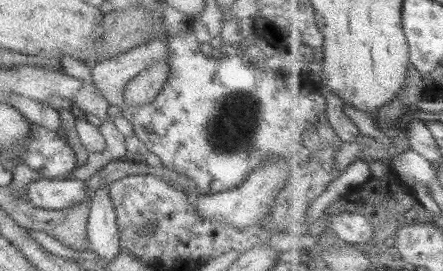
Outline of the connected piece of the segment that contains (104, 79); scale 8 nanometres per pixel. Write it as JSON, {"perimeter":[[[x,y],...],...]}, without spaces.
{"perimeter":[[[153,38],[111,58],[95,61],[90,71],[98,98],[105,98],[110,105],[121,108],[124,105],[122,91],[126,82],[158,59],[166,57],[164,51],[164,41]]]}

